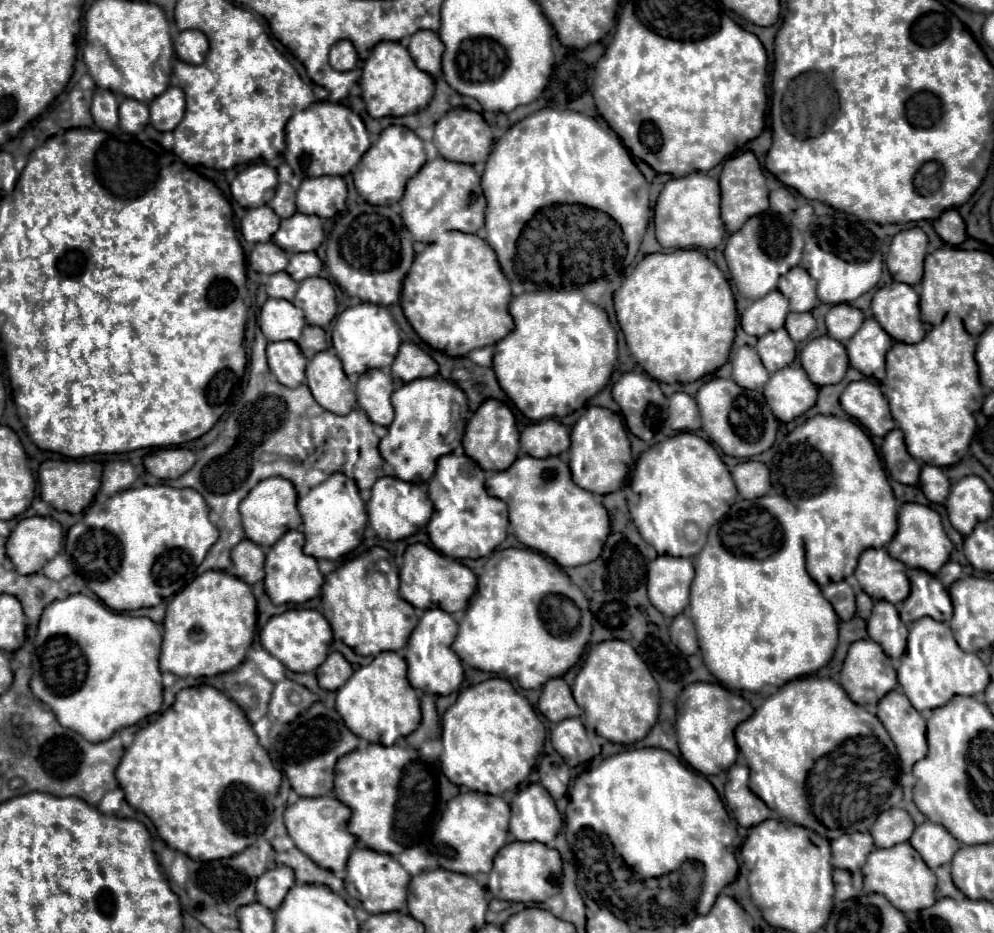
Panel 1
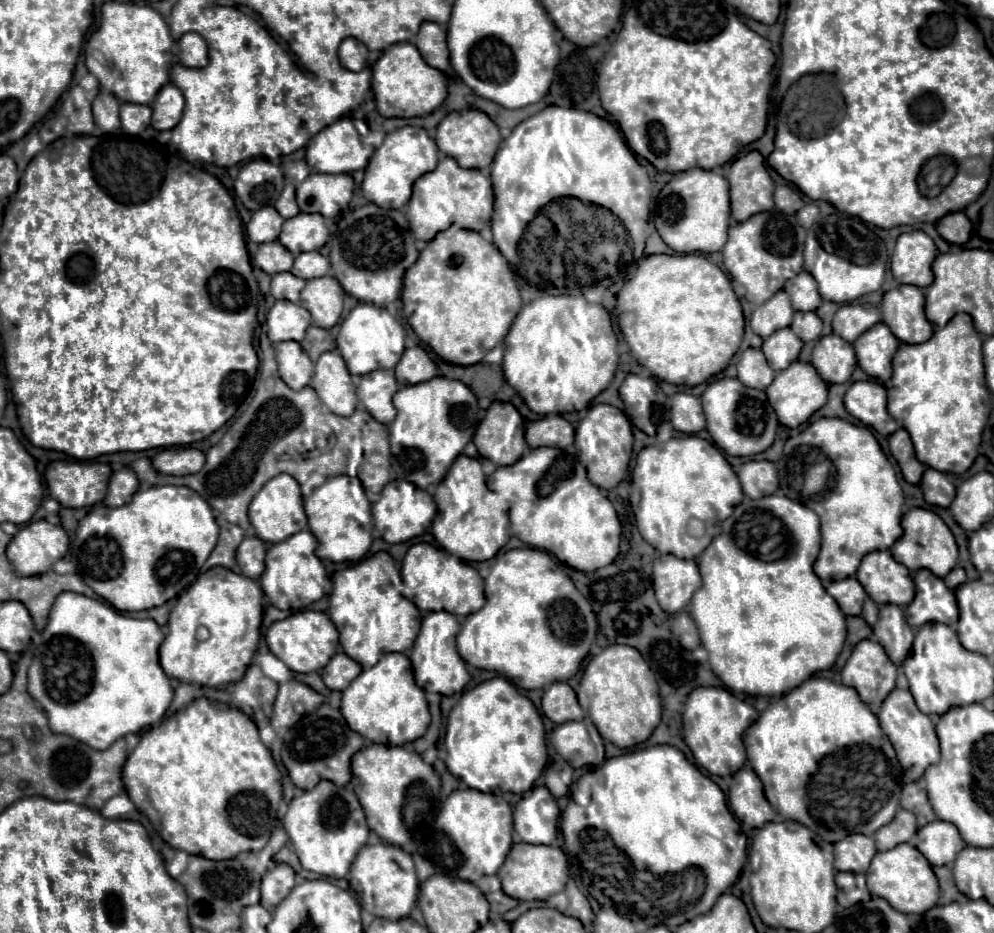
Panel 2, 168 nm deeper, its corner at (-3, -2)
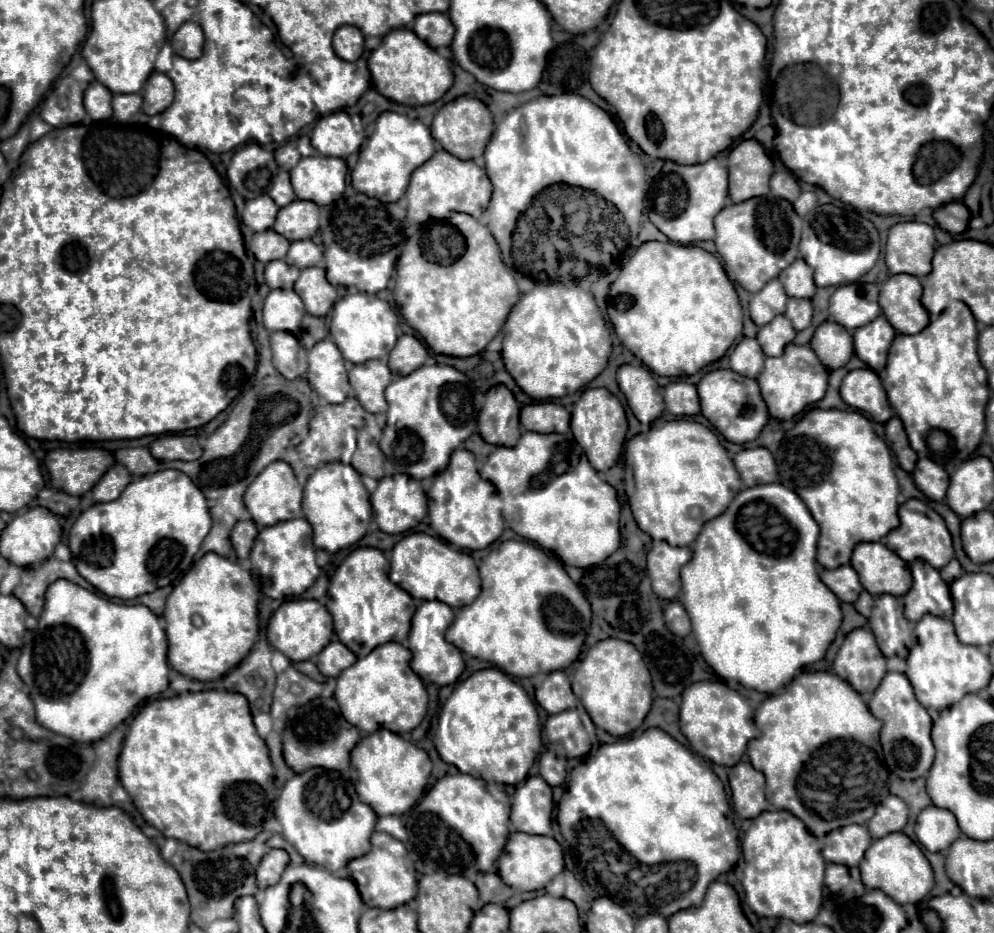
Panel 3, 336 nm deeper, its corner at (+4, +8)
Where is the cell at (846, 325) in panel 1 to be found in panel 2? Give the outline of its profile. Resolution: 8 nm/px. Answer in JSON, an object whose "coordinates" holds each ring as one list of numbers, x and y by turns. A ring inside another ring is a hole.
{"coordinates":[[843,304,833,318,833,332,847,342,855,342,863,332,881,320,881,310,873,304]]}

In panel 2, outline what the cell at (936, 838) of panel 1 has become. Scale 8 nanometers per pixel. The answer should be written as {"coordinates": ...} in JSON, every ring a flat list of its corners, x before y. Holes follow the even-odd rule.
{"coordinates":[[933,820,919,828,913,844,929,860,931,866,951,864,957,858,959,850,967,846,959,830,945,820]]}

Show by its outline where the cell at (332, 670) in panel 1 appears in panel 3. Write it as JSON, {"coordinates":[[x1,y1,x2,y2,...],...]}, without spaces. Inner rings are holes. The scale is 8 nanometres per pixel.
{"coordinates":[[330,642,318,656,316,666,324,676,336,678,344,668,352,666,356,662,356,656,342,644,342,642]]}

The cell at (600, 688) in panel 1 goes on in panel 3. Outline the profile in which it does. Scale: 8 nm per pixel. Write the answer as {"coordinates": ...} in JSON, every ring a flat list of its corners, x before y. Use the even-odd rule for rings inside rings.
{"coordinates":[[606,638,596,642,576,663,580,664,573,667,572,690,592,722,612,736,628,736,638,730,652,704,652,678,640,652,624,640]]}

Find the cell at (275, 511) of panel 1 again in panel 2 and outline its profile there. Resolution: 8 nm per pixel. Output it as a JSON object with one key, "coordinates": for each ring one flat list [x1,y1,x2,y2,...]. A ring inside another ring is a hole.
{"coordinates":[[279,474,271,478,261,492,249,504,249,520,257,530,257,536,265,542,281,542,299,530,307,530,307,516,303,510,303,496,297,480,289,474]]}

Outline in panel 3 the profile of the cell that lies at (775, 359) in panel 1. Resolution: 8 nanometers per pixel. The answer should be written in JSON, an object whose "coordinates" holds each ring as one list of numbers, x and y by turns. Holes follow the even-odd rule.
{"coordinates":[[776,316,770,324,762,326,758,330,756,340,762,346,762,352,766,356,780,356,786,348,786,344,790,344,796,336,796,330,792,328,790,320,786,316]]}

